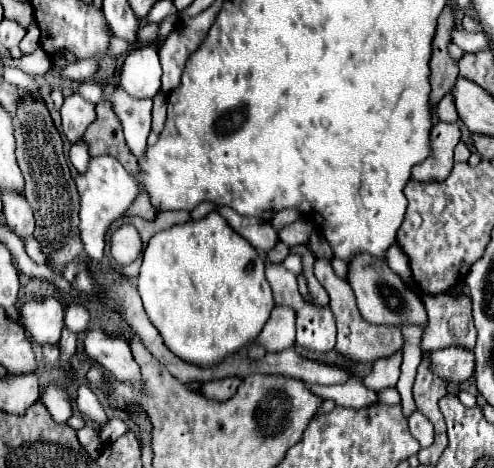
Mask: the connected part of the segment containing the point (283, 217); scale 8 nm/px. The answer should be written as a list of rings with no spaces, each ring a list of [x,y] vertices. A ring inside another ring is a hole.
[[[283,210],[283,212],[277,212],[275,216],[273,216],[273,220],[271,220],[271,224],[279,230],[281,226],[285,226],[285,224],[291,224],[291,222],[295,222],[299,218],[299,212],[297,210]]]

